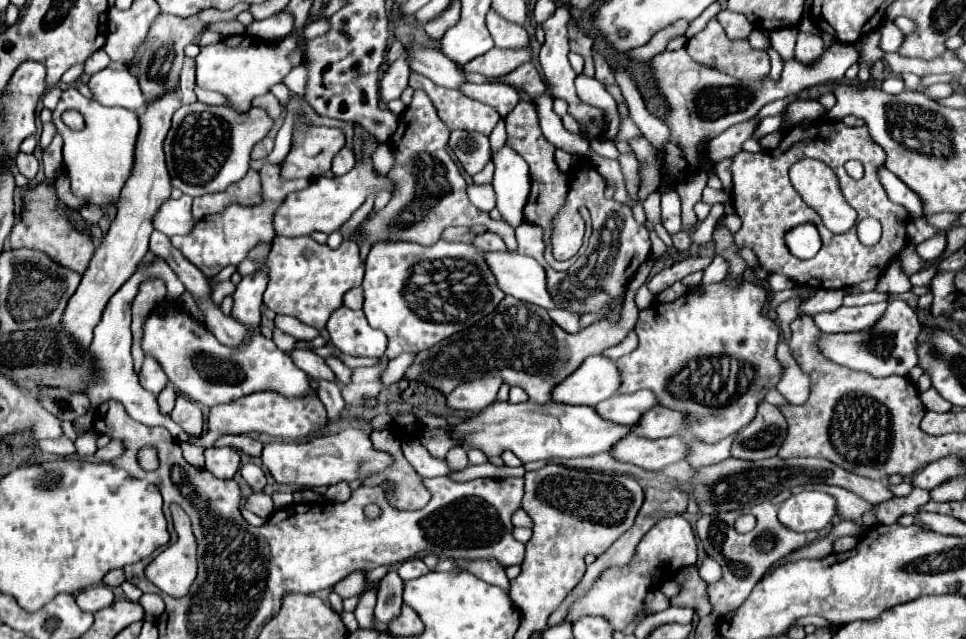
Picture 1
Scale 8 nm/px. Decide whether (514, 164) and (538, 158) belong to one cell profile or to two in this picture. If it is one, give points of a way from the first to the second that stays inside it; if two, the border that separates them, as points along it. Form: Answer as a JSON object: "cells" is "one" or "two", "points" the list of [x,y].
{"cells":"two","points":[[506,144],[515,149],[529,164],[531,190],[524,208],[524,222]]}

